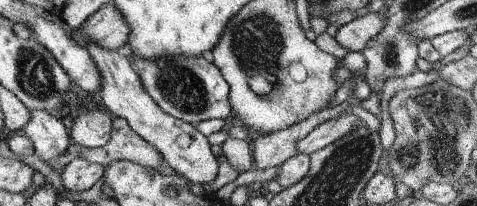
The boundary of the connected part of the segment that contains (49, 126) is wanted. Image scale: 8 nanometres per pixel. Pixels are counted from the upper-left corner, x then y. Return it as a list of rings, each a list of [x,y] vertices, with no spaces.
[[[29,110],[29,122],[22,133],[30,138],[35,154],[43,161],[65,154],[71,144],[62,120],[46,110]]]

